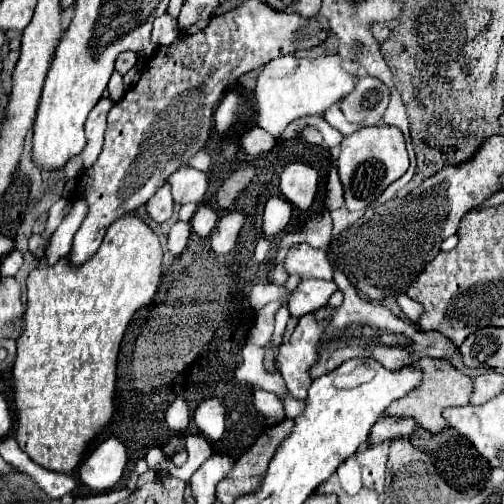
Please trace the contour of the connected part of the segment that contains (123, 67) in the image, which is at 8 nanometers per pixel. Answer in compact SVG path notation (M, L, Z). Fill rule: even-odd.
M124 51L124 53L120 53L120 57L116 59L116 71L118 71L120 75L126 75L134 65L136 65L136 53L134 53L134 51Z

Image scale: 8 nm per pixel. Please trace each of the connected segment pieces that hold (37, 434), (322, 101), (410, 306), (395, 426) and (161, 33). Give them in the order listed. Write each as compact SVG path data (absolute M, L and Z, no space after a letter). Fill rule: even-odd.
M126 213L124 217L120 217L116 221L116 229L108 229L106 231L106 237L98 249L98 253L88 259L86 263L82 265L72 265L70 257L62 257L60 261L56 261L56 265L48 265L48 259L46 259L46 249L50 245L50 239L46 241L44 245L44 255L42 257L36 257L36 269L32 269L28 273L28 279L26 279L26 289L28 289L28 309L24 313L24 331L22 335L16 339L16 345L18 345L18 351L16 351L16 363L14 363L14 369L12 369L12 375L14 375L14 407L16 407L16 425L14 425L14 437L20 445L20 449L24 453L28 453L28 457L42 465L44 469L50 469L50 471L60 471L60 473L70 473L82 459L82 453L86 451L88 443L96 437L96 433L100 433L112 413L114 413L114 377L116 377L116 359L118 359L118 351L120 351L120 343L122 343L122 337L124 337L124 331L128 327L128 323L132 321L134 313L146 305L152 303L156 291L158 291L158 285L162 281L162 247L160 247L160 237L150 229L150 225L136 217L134 213Z
M354 43L348 51L348 57L342 53L332 53L316 59L300 59L294 55L272 59L260 73L254 89L254 107L256 107L256 125L266 129L272 137L280 137L286 125L294 119L308 115L324 115L340 99L348 97L354 91L358 73L348 71L346 63L358 63L362 55L362 45Z
M408 295L398 297L398 305L402 307L404 315L406 315L410 321L414 321L414 323L418 323L420 317L424 315L424 307L422 307L418 301L412 301Z
M380 417L372 427L368 443L382 443L392 441L396 437L408 437L416 429L416 421L410 417Z
M164 13L162 17L158 17L154 21L154 27L152 27L152 43L156 45L168 45L176 39L176 35L180 33L178 25L176 25L176 19L172 19L168 13Z

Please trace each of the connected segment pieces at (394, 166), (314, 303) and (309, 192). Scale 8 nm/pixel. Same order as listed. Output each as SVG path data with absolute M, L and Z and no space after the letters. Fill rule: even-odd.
M390 125L364 127L344 137L340 143L338 155L338 175L344 187L344 205L348 211L360 211L366 205L374 203L384 189L402 177L408 169L408 151L406 139L400 129Z
M310 279L310 281L300 281L298 289L294 291L294 295L288 301L288 311L292 317L302 317L306 313L312 313L316 309L320 309L322 305L328 303L330 295L336 291L336 283L334 281L318 281L318 279Z
M286 165L282 175L280 175L280 191L282 195L296 205L302 213L306 213L314 201L316 195L316 183L318 175L314 169L308 171L306 165Z

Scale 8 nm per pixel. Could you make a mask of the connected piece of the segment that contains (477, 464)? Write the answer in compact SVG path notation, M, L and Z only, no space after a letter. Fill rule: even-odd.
M418 427L412 435L410 435L410 441L420 449L420 451L426 451L438 471L438 475L456 491L460 493L468 493L470 489L480 489L488 483L488 477L490 477L490 465L488 461L484 461L478 451L470 445L468 447L468 439L464 439L456 429L444 429L442 433L428 433L426 429Z

